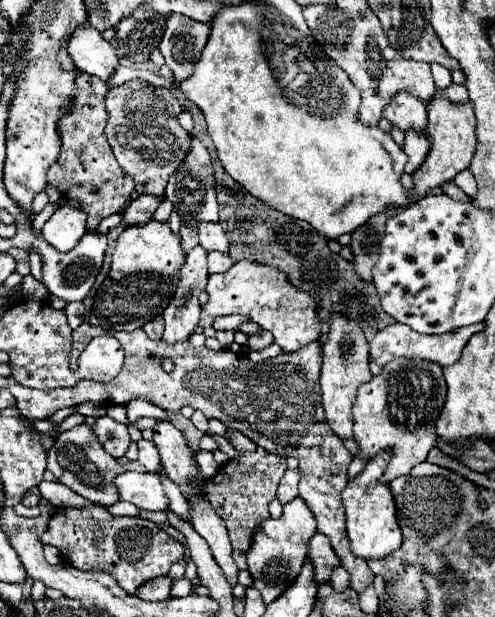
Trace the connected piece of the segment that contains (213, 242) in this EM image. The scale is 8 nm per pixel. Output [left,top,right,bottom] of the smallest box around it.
[198,222,228,252]

